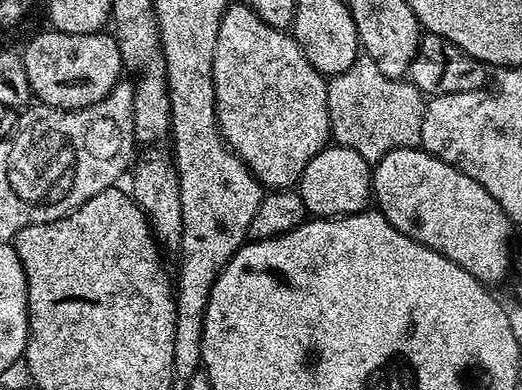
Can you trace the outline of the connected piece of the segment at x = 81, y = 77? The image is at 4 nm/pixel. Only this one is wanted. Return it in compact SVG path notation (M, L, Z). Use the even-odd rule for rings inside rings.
M45 31L32 37L26 44L26 52L21 53L31 93L49 108L87 108L104 99L124 72L122 52L113 35Z

